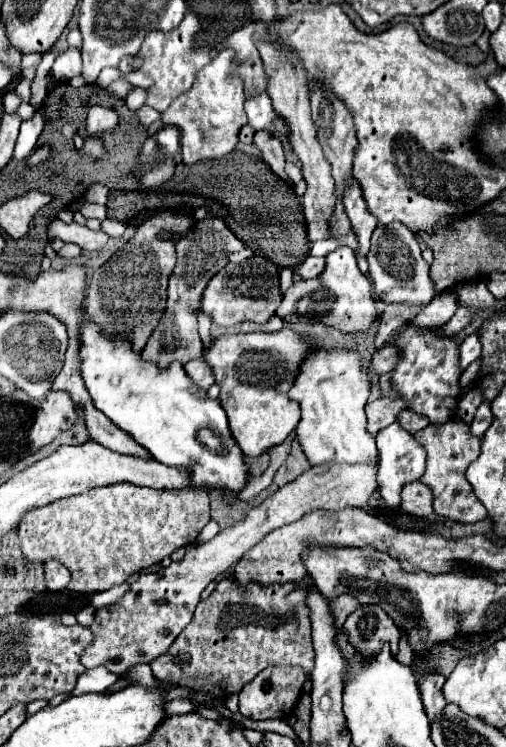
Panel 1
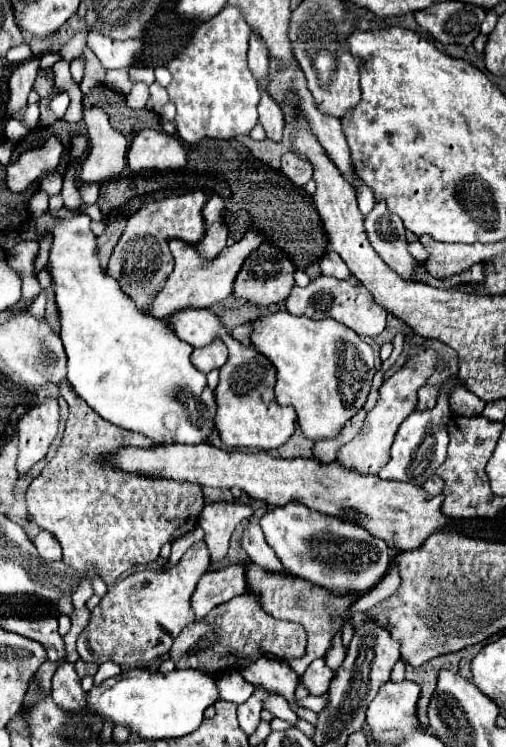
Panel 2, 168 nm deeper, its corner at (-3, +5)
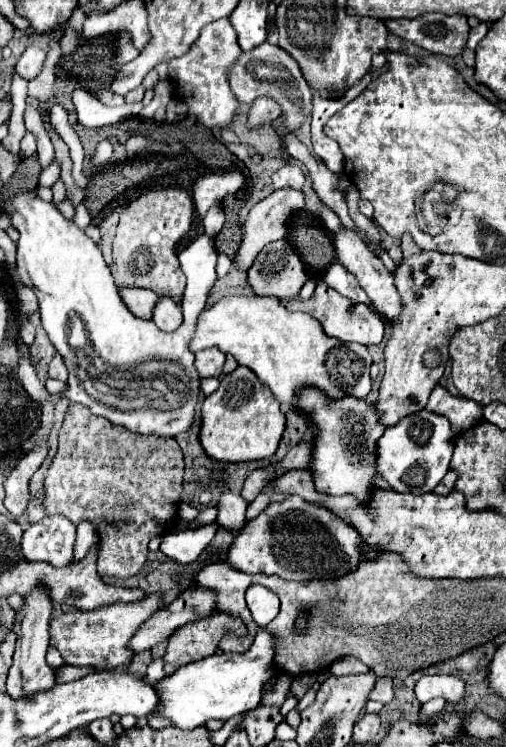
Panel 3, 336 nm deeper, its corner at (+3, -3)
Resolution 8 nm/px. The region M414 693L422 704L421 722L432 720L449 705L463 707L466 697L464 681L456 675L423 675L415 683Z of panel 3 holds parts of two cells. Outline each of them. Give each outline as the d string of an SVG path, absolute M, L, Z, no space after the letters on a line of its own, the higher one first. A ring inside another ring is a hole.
M450 674L423 675L415 683L414 693L421 704L426 704L436 697L443 697L449 707L463 707L466 697L464 681Z
M436 697L421 707L421 722L432 720L448 706L446 700L442 697Z

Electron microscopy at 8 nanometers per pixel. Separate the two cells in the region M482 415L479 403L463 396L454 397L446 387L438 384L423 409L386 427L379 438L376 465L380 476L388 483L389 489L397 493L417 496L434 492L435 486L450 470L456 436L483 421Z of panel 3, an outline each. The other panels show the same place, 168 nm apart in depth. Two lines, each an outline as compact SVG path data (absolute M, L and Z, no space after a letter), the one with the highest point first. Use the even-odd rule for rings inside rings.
M441 384L433 388L424 408L432 413L447 417L451 424L451 430L456 435L468 431L483 421L482 406L479 406L479 403L463 396L454 397Z
M425 408L406 415L395 425L386 427L379 438L376 465L380 476L388 483L389 489L397 493L417 496L434 492L435 486L450 470L456 436L444 415Z

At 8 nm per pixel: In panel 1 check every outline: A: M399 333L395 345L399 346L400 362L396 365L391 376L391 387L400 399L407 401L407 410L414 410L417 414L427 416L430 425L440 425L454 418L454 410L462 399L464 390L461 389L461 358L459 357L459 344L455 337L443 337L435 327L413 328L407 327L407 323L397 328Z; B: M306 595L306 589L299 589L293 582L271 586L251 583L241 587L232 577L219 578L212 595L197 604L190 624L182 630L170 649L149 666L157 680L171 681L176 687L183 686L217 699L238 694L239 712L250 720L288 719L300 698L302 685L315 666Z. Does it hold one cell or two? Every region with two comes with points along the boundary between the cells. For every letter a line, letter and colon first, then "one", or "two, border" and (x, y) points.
A: one
B: two, border (307, 676), (297, 665), (268, 666), (248, 682), (239, 693)

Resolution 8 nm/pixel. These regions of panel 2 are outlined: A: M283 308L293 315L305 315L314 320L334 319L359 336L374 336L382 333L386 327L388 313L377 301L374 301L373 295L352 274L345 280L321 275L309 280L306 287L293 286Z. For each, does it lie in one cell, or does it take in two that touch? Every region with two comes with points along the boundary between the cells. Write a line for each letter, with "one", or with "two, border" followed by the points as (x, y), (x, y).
A: one

